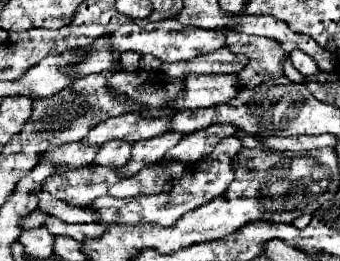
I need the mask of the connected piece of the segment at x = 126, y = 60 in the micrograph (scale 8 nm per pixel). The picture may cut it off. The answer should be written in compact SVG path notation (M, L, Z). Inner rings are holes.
M126 51L120 57L120 65L124 71L136 71L138 63L140 63L140 55L136 51Z

